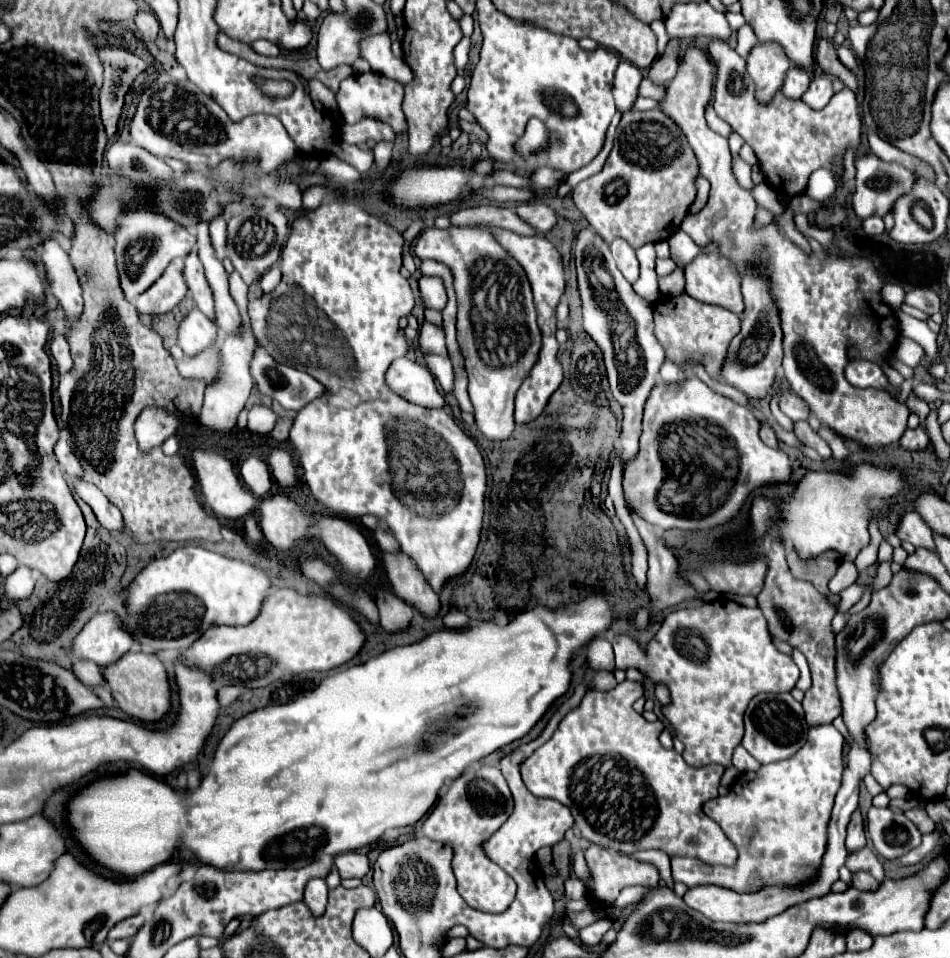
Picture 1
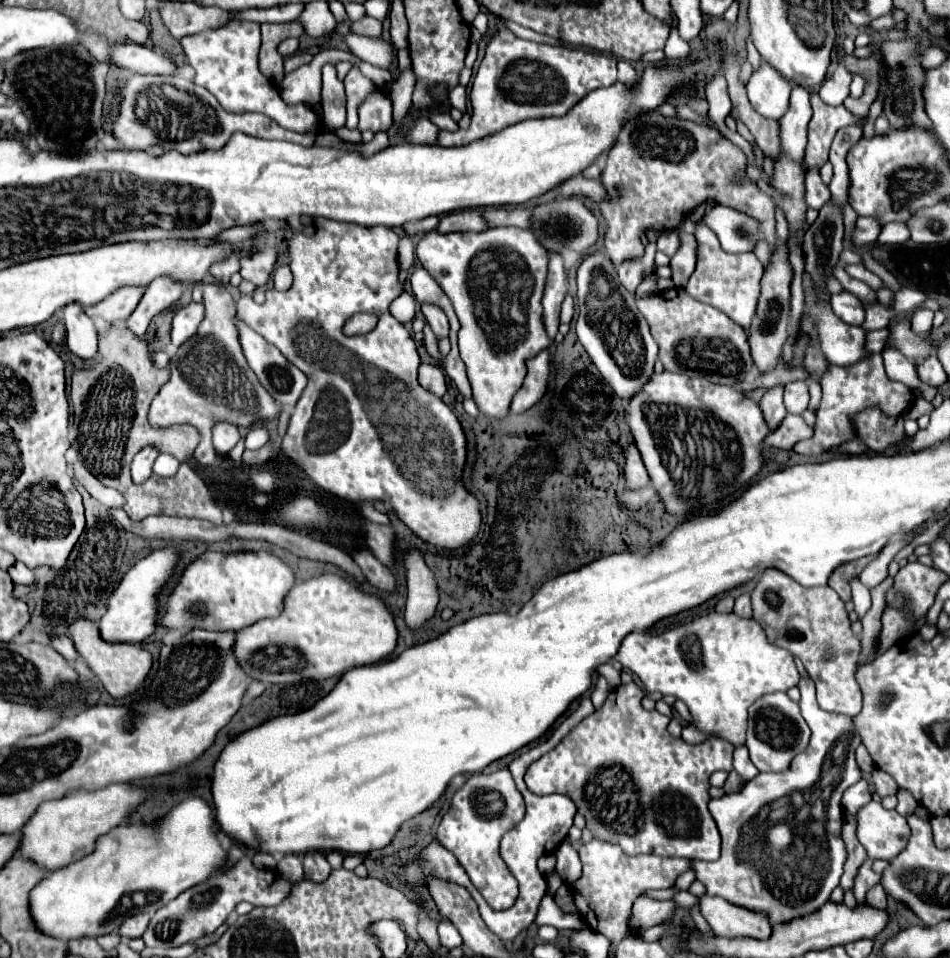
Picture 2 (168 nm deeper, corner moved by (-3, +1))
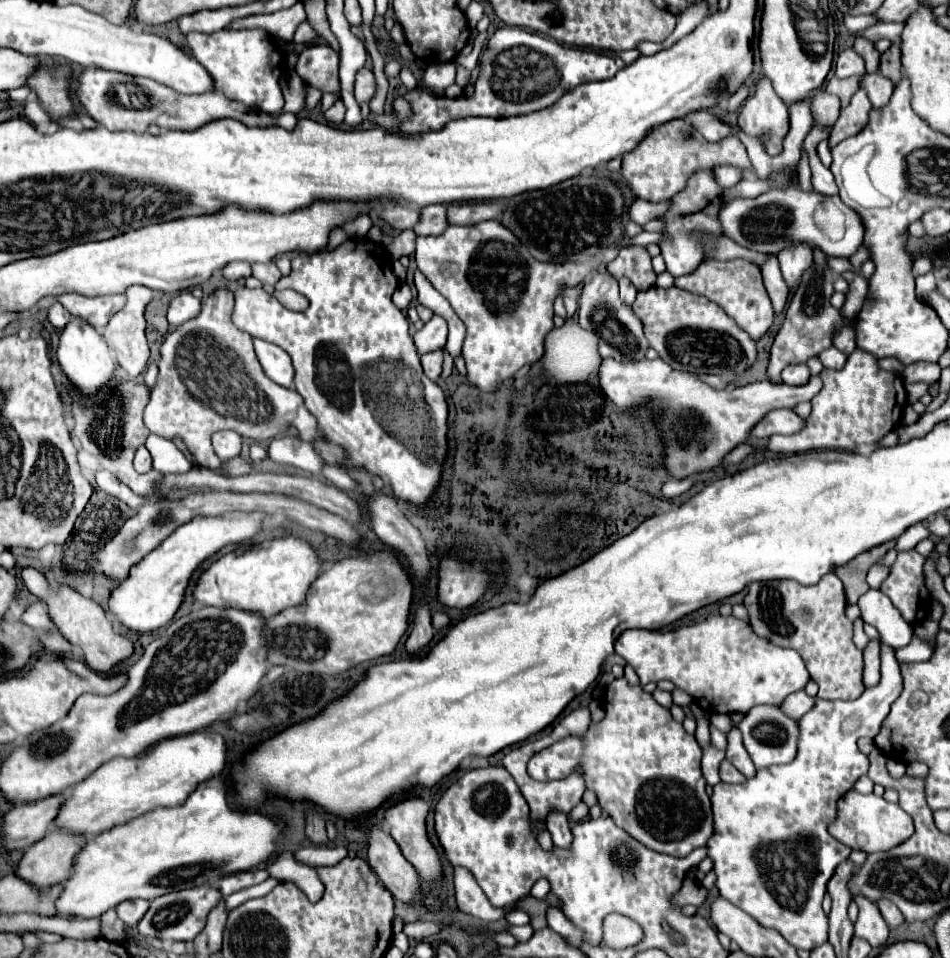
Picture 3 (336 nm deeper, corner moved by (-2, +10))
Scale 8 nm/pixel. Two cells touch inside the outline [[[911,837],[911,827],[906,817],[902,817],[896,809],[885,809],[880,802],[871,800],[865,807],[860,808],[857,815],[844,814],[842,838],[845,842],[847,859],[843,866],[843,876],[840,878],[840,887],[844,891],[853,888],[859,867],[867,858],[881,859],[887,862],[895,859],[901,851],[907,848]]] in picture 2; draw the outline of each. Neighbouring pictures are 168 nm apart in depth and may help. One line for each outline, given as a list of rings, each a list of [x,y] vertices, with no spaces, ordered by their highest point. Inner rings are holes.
[[[871,800],[856,815],[857,837],[871,859],[887,862],[907,848],[911,827],[896,809],[885,809]]]
[[[845,813],[842,826],[842,838],[843,842],[845,842],[847,859],[843,866],[843,876],[840,878],[840,887],[842,887],[844,891],[853,888],[859,867],[861,867],[863,862],[868,858],[867,850],[861,845],[857,837],[856,825],[856,816]]]

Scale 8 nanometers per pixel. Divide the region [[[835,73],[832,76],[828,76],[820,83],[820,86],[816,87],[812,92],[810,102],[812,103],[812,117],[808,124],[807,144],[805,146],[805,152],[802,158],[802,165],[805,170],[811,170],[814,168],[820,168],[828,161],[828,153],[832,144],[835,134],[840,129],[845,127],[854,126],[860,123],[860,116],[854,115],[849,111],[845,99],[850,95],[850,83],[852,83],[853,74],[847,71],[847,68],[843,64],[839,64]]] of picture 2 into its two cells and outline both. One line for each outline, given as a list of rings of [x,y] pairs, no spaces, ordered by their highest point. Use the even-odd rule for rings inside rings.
[[[839,64],[835,73],[828,76],[816,87],[815,91],[818,93],[819,98],[829,106],[836,106],[844,104],[845,99],[850,95],[850,83],[852,83],[853,74],[847,71],[843,64]]]
[[[813,90],[812,117],[808,124],[807,144],[802,158],[805,170],[820,168],[828,161],[828,153],[835,134],[840,129],[860,123],[860,116],[849,111],[846,104],[829,106]]]

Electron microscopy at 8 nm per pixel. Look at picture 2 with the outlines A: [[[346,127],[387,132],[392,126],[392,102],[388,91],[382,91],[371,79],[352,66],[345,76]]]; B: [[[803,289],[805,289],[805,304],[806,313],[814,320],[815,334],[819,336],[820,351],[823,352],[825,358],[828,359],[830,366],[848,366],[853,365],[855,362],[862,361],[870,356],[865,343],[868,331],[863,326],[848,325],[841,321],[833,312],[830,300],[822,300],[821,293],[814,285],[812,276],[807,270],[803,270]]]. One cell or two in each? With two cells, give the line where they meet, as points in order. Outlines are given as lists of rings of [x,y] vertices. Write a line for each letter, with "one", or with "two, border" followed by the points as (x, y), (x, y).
A: two, border (379, 89), (375, 90), (358, 107), (356, 127)
B: one

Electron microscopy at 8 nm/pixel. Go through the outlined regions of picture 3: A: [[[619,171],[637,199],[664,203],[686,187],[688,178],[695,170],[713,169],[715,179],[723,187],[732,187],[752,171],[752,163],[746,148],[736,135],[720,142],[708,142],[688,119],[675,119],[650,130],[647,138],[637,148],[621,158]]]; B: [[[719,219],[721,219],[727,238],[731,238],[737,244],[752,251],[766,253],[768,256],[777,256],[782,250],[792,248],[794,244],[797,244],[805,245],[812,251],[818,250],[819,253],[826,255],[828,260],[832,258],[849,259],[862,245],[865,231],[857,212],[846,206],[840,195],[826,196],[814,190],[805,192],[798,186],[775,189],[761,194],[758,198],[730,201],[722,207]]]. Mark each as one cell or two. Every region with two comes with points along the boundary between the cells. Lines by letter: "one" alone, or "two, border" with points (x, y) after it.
A: two, border (713, 169), (716, 166), (731, 164), (747, 172)
B: one

